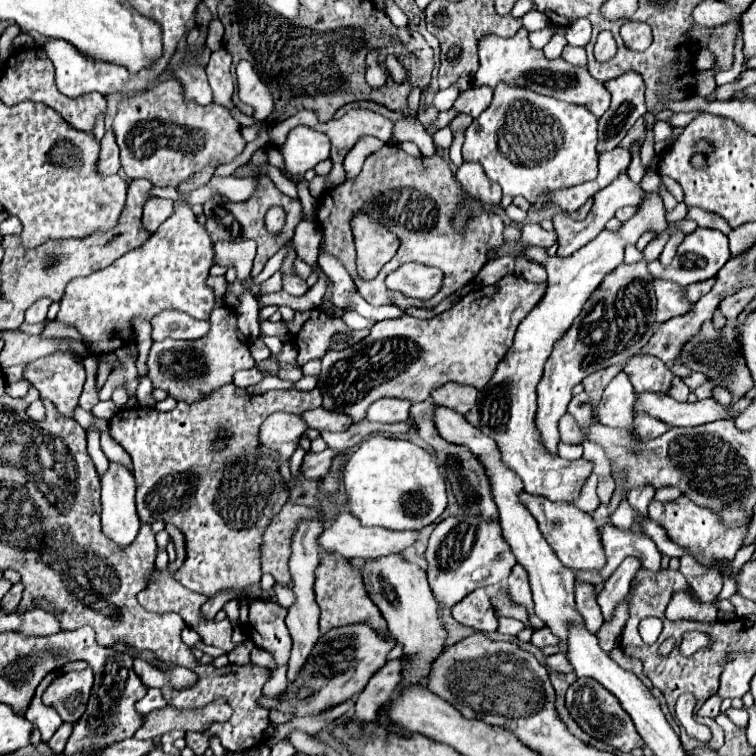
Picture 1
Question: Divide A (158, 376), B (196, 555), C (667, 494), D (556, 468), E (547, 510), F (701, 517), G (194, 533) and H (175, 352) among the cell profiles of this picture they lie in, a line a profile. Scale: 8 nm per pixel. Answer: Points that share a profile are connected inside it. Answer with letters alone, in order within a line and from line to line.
A H
B G
C
D
E
F

